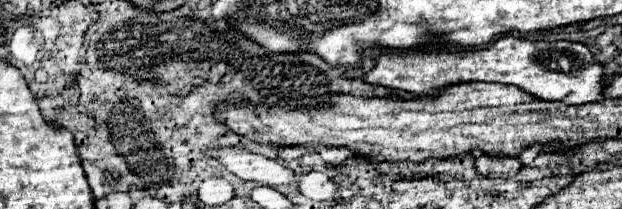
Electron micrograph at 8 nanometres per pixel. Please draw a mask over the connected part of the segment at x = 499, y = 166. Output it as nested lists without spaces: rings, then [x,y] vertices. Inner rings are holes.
[[[482,154],[476,158],[476,170],[488,178],[510,178],[522,168],[518,158]]]

